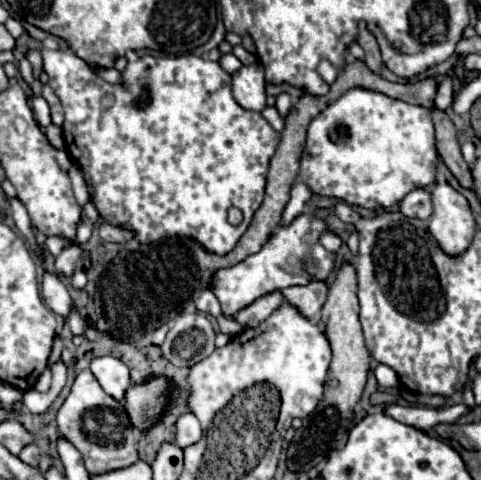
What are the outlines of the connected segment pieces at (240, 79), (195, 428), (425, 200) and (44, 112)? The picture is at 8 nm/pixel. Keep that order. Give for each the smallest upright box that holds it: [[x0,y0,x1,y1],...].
[[233,63,265,109],[177,413,203,449],[401,189,433,219],[31,97,51,127]]

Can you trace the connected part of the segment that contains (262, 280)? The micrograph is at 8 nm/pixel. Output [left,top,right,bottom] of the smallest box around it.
[209,213,337,317]

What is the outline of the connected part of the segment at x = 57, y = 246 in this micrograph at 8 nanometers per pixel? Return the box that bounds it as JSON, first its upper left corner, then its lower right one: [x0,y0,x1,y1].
[45,235,71,257]

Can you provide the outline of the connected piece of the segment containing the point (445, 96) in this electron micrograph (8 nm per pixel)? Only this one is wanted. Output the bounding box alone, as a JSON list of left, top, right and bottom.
[433,79,453,111]

